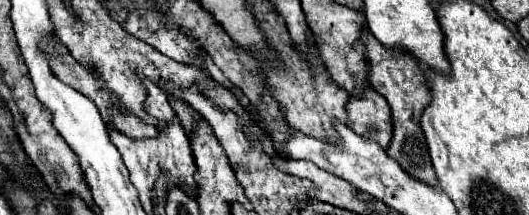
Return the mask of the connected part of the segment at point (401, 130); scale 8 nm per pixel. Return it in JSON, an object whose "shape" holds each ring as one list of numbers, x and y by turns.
{"shape":[[369,30,363,32,363,40,365,40,365,48,367,48,367,60,369,60,369,82,371,82,373,90,379,92,391,106,395,130,393,130,391,146,387,148,387,154,393,160,397,160,411,178,439,188,439,182,437,182,437,176,435,176,435,170,433,170,433,164,429,158,427,142,425,142,423,130,421,130,421,114,431,102,431,90,427,86,427,78,421,70,421,66,411,56,405,56,399,50,385,48]]}

